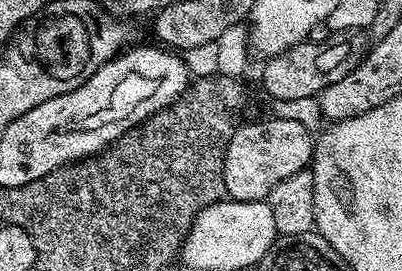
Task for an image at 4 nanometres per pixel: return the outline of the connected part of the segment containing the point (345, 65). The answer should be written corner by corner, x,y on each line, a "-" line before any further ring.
335,37
321,44
304,41
266,60
262,64
263,87
272,95
270,98
285,102
310,100
329,85
341,81
341,77
348,75
359,64
361,58
361,51
358,51
347,39
350,38

